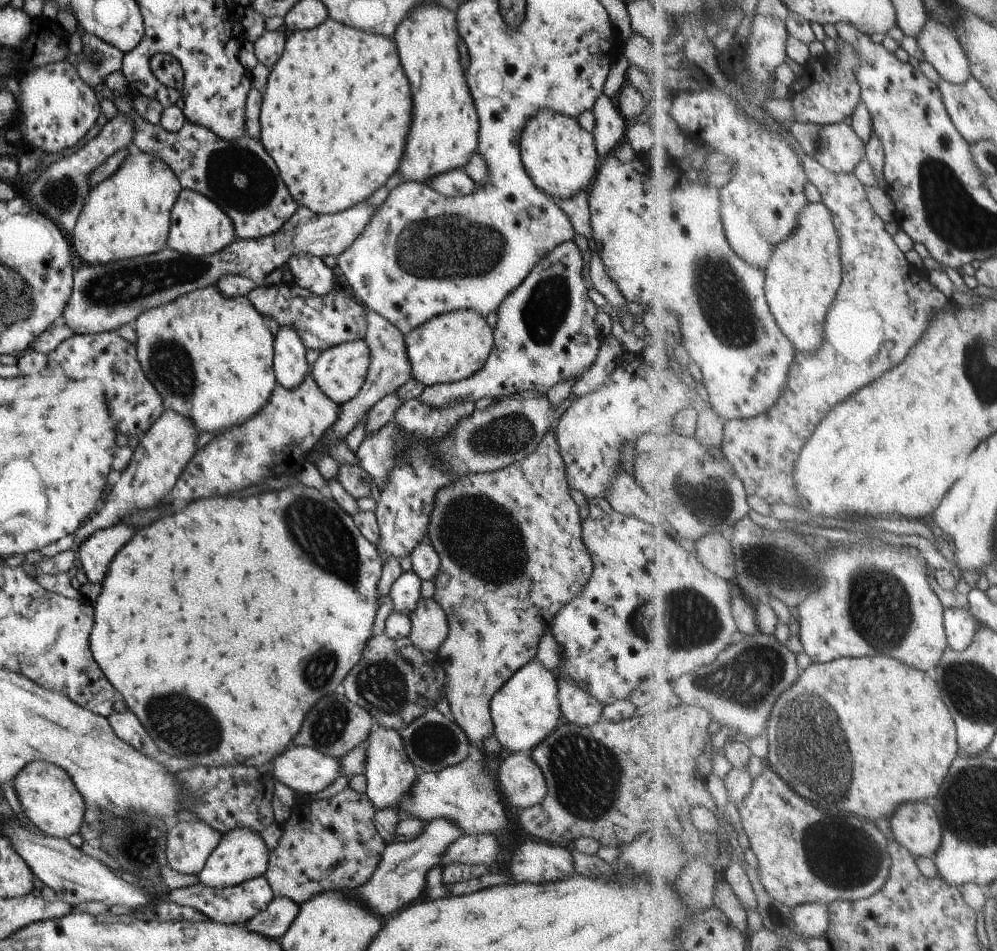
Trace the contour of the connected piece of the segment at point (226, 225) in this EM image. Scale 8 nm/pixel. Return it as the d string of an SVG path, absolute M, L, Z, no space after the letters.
M181 189L170 210L165 246L182 255L207 256L223 250L236 239L231 219L212 200L194 190Z

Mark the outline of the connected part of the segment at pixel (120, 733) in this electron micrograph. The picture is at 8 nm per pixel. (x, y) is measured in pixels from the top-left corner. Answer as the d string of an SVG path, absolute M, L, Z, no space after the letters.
M113 711L106 716L106 719L119 740L123 740L125 744L129 744L135 750L141 750L141 754L145 754L147 758L153 758L157 754L153 740L145 734L145 730L141 728L141 724L137 722L137 718L131 714L131 711L121 713Z

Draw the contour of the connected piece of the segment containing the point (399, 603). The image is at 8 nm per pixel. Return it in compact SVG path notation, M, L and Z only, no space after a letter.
M403 572L390 586L388 596L393 604L392 610L408 615L414 608L415 603L420 599L419 585L421 579L413 572Z

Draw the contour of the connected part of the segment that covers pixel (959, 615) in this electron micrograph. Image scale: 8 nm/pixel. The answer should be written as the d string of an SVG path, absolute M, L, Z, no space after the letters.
M956 607L944 609L944 625L948 646L956 651L967 650L981 627L971 612Z

